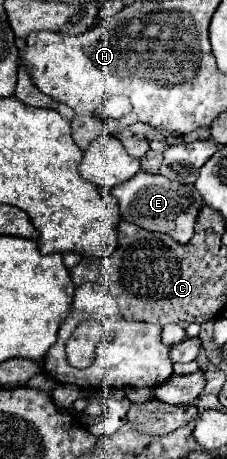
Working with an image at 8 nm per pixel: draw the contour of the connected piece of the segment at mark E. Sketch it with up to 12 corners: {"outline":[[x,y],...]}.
{"outline":[[138,172],[112,196],[122,220],[192,238],[192,186]]}

